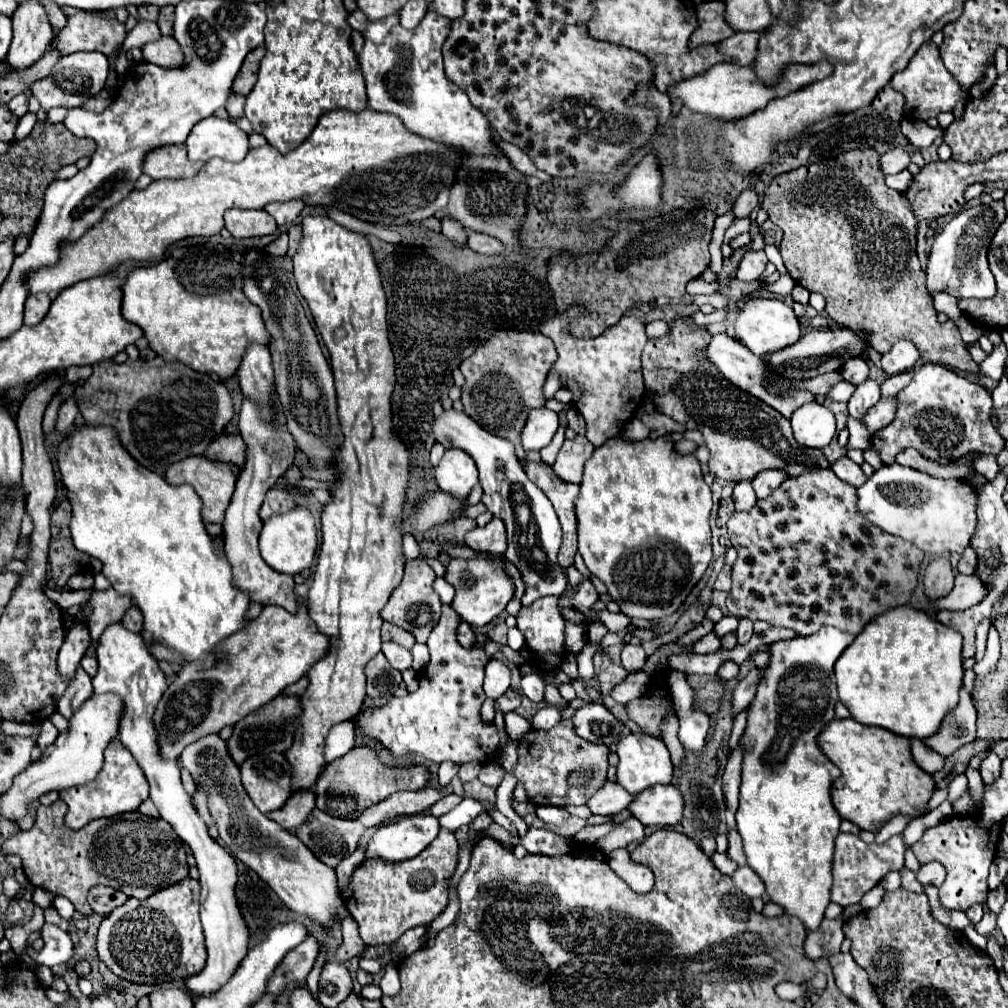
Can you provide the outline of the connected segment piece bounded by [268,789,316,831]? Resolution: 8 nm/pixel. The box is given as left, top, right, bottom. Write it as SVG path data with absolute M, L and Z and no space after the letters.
M304 789L304 791L294 793L282 809L268 813L268 817L290 831L290 829L300 827L314 807L316 807L316 793L310 789Z

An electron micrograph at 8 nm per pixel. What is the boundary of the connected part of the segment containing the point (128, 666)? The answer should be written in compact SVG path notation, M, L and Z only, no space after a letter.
M120 623L106 627L106 631L102 633L98 641L96 657L98 657L98 673L92 679L94 693L96 695L112 693L122 699L118 739L134 755L140 769L144 771L150 783L150 799L156 805L160 817L174 827L178 837L192 849L192 855L196 857L196 867L200 871L200 885L202 885L200 919L202 919L202 927L206 935L208 961L202 973L186 979L186 987L192 997L212 995L230 979L230 975L236 971L236 967L248 953L248 931L234 895L234 885L238 879L236 861L224 847L220 847L210 837L206 823L202 821L190 795L182 787L178 761L162 757L162 751L158 747L158 733L156 733L152 717L154 717L156 705L160 703L168 687L166 687L164 673L160 671L156 659L148 653L148 647L142 641L140 633L130 633Z

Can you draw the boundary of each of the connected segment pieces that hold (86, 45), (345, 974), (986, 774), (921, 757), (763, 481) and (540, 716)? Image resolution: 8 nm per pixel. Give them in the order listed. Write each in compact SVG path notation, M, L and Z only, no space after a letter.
M78 11L68 17L66 27L58 33L58 49L62 55L74 51L100 51L112 57L124 43L128 31L118 19L110 19L98 11Z
M326 963L320 975L318 1001L324 1007L338 1007L352 993L352 977L346 965Z
M990 751L990 755L980 765L980 775L982 775L984 783L990 785L998 779L998 773L1000 773L1000 759Z
M912 739L912 757L918 767L922 767L926 773L938 771L944 765L944 757L934 753L930 747L926 747L924 741Z
M766 469L766 471L758 473L758 475L752 479L756 497L758 497L758 499L768 497L768 495L770 495L776 487L780 487L780 483L786 481L788 477L790 477L790 475L786 475L786 471L774 471L774 469Z
M546 706L539 710L531 721L533 729L550 730L561 721L561 708Z

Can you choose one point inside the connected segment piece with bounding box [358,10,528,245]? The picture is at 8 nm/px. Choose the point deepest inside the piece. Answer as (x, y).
(403, 71)

